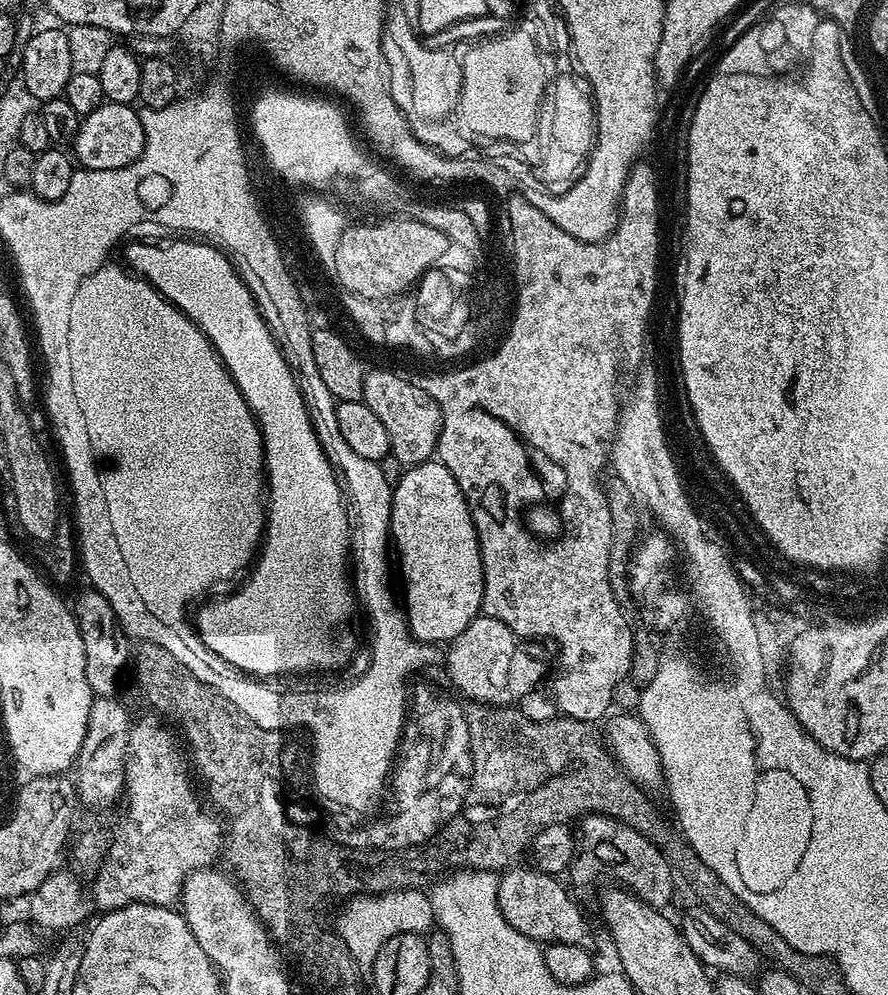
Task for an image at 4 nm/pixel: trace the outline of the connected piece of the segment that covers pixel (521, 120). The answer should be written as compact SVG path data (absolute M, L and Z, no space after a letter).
M529 31L505 33L471 45L462 56L462 86L458 90L458 118L467 133L492 140L528 142L535 139L540 103L548 85L543 55Z

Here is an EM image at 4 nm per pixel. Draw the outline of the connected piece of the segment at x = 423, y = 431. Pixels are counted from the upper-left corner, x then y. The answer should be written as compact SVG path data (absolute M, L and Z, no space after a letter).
M374 370L365 373L363 382L363 401L374 414L381 419L390 435L391 455L409 468L431 459L435 455L436 444L440 439L441 418L440 407L435 401L426 397L420 390L390 370Z

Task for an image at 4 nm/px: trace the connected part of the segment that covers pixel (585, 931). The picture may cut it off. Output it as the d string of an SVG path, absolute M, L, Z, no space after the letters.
M531 866L510 868L500 876L498 910L502 910L502 918L506 918L506 922L518 930L518 934L526 934L526 938L535 940L541 946L565 944L595 949L596 940L584 921L583 910L576 905L575 898L559 884L560 880L555 875L539 872Z

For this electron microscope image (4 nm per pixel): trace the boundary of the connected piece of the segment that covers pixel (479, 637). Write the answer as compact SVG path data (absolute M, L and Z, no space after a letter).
M479 615L447 645L448 676L465 701L477 700L480 704L504 706L509 703L508 683L512 680L512 659L518 656L518 637L493 616Z

